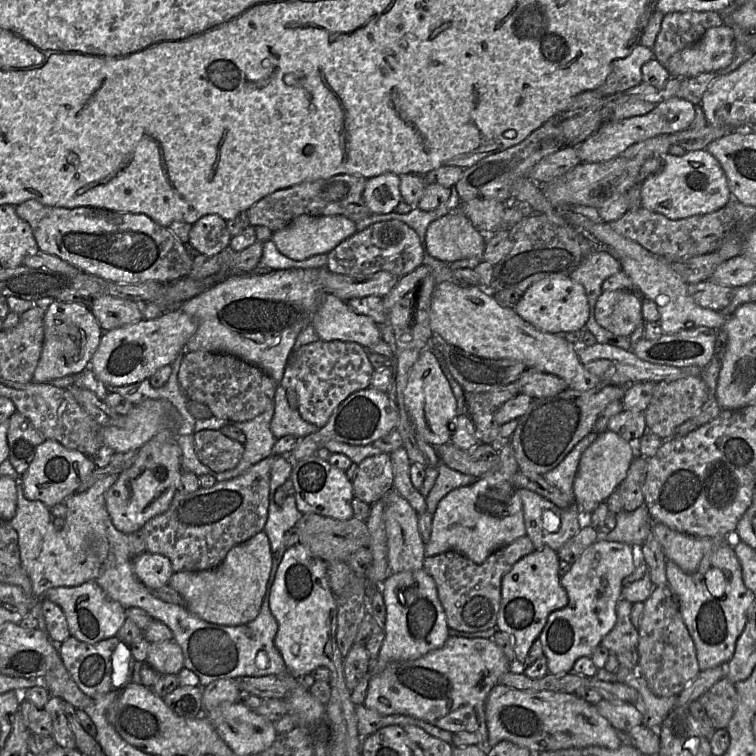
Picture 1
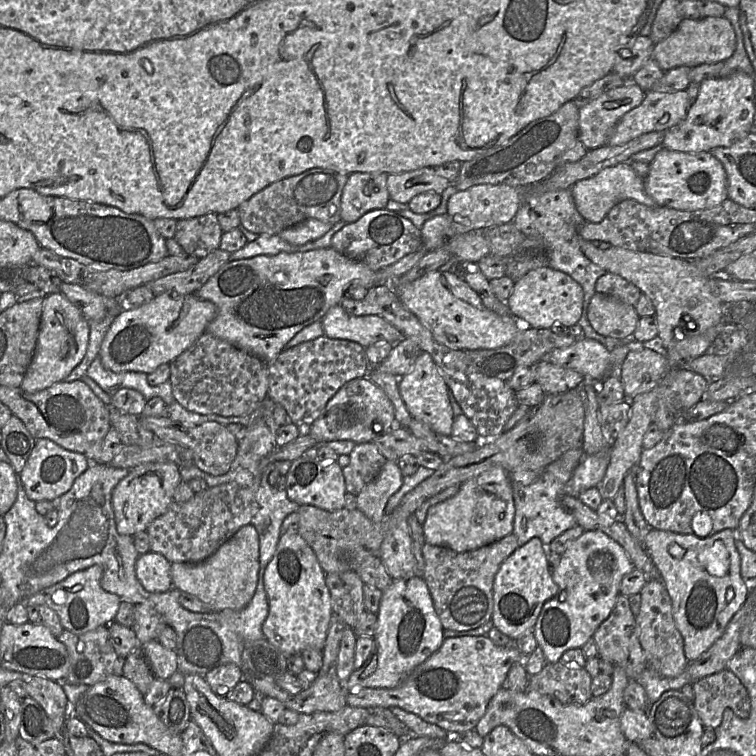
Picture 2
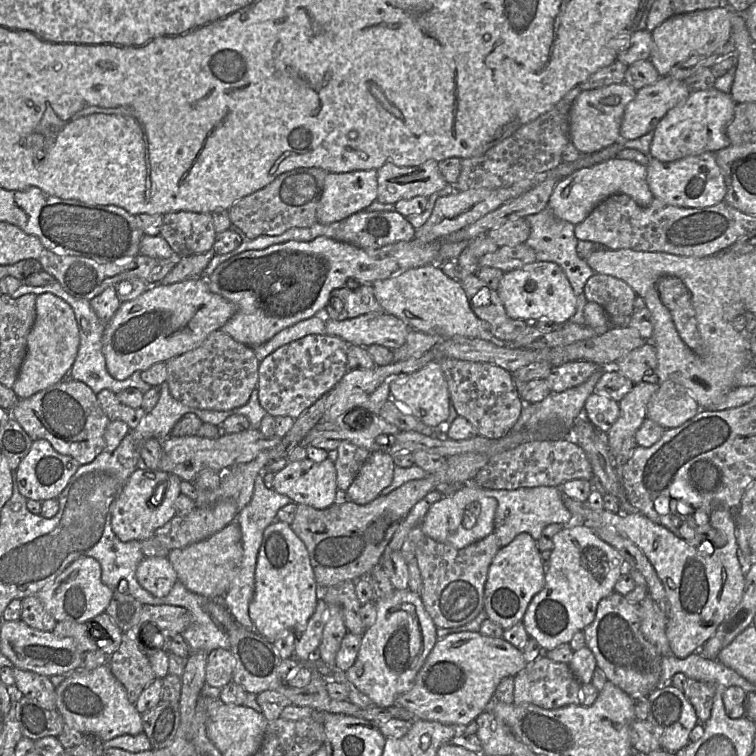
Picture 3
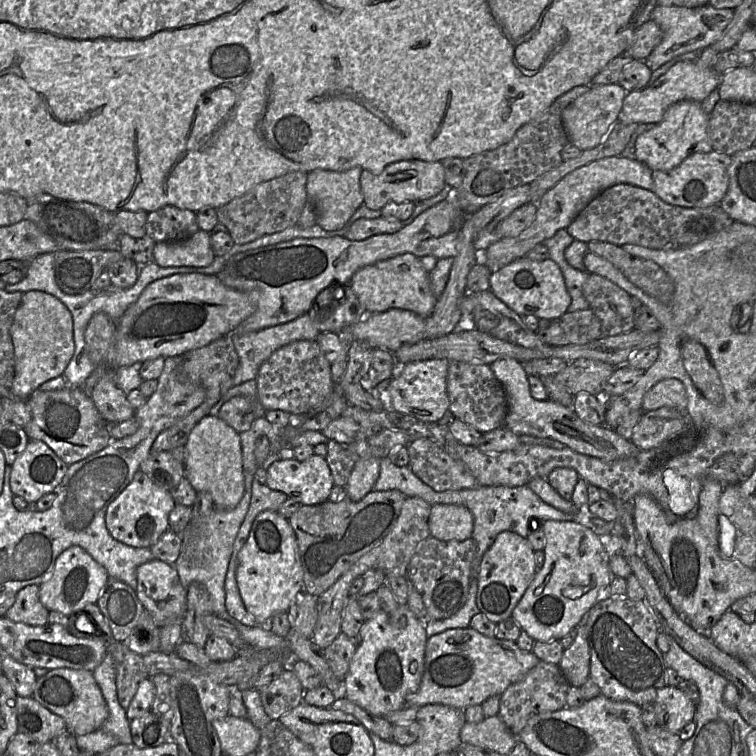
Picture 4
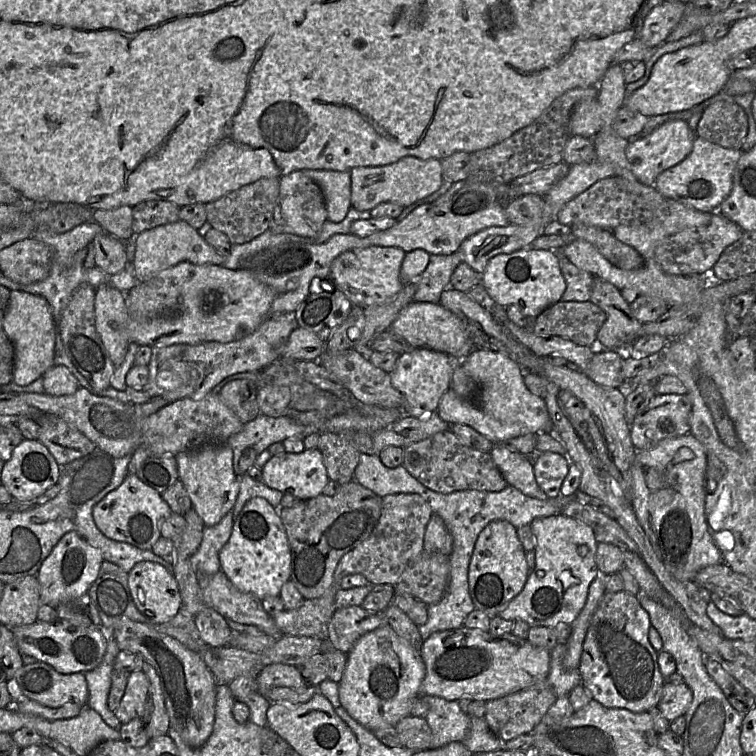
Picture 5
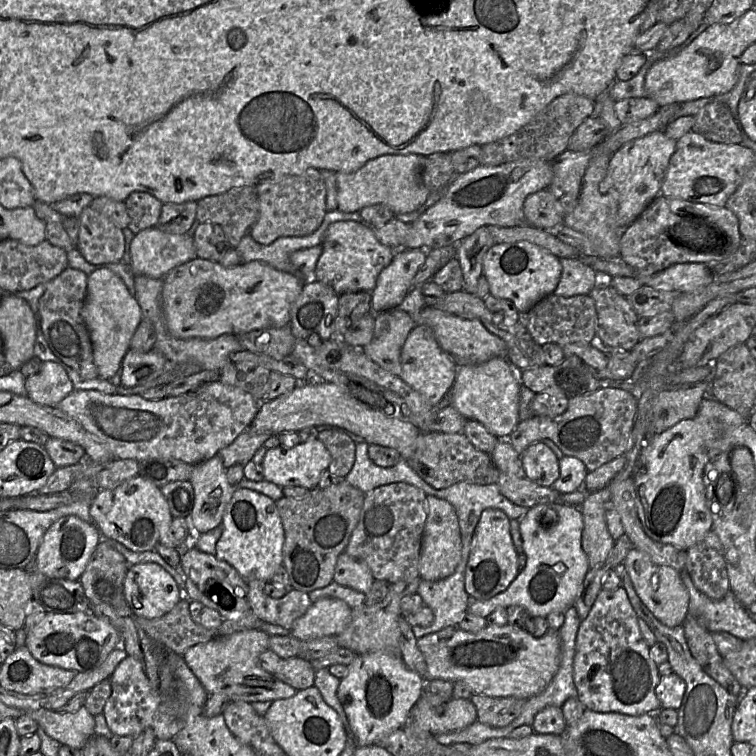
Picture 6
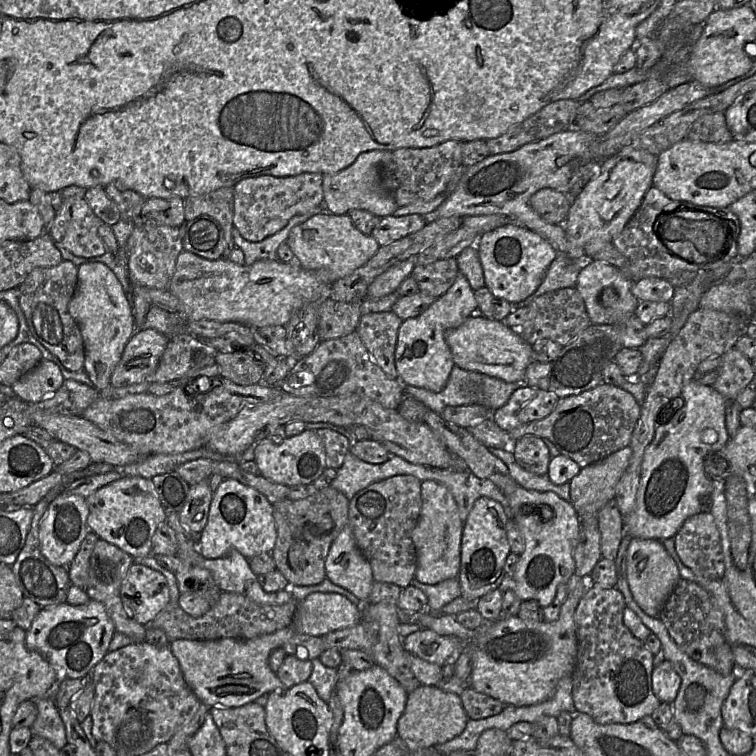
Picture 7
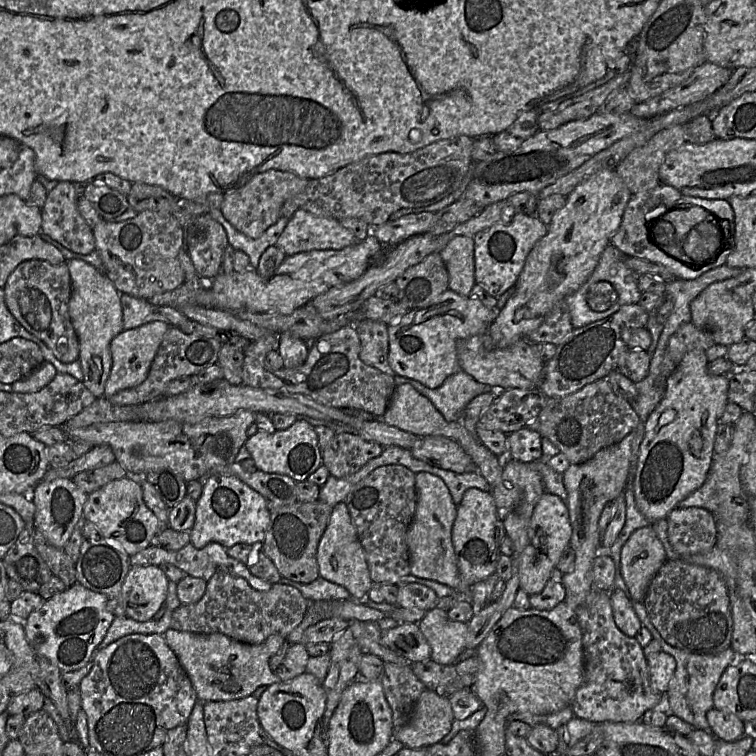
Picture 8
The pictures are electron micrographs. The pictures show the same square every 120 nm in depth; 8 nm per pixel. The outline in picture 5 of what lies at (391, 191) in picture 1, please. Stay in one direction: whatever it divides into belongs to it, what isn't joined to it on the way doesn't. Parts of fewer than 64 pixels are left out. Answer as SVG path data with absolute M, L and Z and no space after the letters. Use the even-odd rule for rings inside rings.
M303 169L321 188L327 209L327 219L339 223L345 219L351 204L351 172Z

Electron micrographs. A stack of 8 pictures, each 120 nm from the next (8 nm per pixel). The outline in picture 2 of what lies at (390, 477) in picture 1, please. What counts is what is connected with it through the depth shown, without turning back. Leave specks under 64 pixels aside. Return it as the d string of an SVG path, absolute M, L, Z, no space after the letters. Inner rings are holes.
M372 442L356 444L349 458L349 464L342 470L346 491L356 496L378 476L387 459Z

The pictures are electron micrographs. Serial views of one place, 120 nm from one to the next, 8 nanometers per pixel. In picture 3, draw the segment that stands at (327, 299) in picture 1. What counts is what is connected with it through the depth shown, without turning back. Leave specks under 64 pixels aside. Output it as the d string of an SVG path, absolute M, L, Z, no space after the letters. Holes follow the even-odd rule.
M367 313L341 321L326 319L326 334L364 348L377 344L395 350L410 332L405 322L387 313Z

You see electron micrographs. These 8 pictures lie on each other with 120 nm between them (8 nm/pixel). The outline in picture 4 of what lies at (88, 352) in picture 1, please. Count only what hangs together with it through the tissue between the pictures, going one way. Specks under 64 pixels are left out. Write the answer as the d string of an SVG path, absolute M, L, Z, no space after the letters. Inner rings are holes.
M38 290L23 293L10 329L14 347L13 394L27 400L39 386L63 374L74 351L74 324L68 308L55 296Z

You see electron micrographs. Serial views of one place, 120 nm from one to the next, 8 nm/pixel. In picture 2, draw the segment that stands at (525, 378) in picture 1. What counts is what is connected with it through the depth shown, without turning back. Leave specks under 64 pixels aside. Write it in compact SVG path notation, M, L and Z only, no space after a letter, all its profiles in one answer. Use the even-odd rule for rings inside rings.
M539 361L534 365L536 383L546 394L561 394L580 386L584 376L572 369L556 366L545 361Z

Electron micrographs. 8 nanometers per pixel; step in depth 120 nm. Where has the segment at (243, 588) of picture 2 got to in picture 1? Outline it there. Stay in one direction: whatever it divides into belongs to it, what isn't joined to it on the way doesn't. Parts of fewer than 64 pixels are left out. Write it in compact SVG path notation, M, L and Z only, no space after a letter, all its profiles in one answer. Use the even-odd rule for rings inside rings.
M261 531L233 547L217 567L210 570L174 572L169 585L183 596L185 607L202 620L218 625L239 626L258 616L272 561L269 538Z

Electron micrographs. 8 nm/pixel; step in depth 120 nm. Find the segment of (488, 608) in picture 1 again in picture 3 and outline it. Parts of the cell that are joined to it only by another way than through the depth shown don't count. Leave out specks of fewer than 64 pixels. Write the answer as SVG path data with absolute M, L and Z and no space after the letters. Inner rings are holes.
M495 533L457 549L423 537L415 550L422 577L420 596L423 605L437 628L452 628L468 624L484 610L484 589L489 567L501 549Z

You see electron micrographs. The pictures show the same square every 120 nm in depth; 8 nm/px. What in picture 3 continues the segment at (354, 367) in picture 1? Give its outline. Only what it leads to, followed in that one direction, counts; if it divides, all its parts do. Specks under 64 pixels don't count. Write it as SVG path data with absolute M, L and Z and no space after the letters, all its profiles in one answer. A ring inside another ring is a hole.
M310 334L285 344L265 357L259 365L258 400L266 412L274 417L290 416L294 420L324 394L332 390L348 372L347 348L344 340L328 334Z

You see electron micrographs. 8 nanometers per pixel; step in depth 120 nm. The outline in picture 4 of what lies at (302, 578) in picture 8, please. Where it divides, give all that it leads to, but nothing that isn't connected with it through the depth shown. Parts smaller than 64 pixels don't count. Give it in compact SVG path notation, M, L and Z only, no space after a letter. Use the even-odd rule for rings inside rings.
M372 490L357 502L346 496L340 502L301 505L288 522L297 538L304 591L318 598L364 554L379 546L394 527L406 497L399 490Z

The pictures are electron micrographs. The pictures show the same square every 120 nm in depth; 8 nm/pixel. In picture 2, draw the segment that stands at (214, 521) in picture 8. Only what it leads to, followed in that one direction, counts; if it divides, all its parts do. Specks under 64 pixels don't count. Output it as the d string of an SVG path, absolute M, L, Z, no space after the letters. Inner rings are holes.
M298 532L282 533L264 573L269 613L262 625L265 637L286 657L308 648L323 649L333 615L331 596L313 549Z

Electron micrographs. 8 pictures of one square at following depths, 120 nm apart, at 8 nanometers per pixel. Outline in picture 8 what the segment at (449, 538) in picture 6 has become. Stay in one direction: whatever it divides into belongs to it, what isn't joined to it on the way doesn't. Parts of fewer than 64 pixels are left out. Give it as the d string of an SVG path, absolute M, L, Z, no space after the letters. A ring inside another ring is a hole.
M428 472L415 474L417 493L416 511L406 532L410 557L410 573L419 578L437 581L461 592L470 600L470 587L463 583L452 542L452 527L457 515L457 505L445 482Z

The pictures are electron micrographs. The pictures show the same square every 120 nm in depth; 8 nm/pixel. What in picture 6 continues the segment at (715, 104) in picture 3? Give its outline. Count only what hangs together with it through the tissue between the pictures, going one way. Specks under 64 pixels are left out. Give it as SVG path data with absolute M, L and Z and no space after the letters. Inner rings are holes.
M660 130L625 143L612 155L599 191L601 194L609 190L618 193L618 217L621 225L630 225L660 194L661 183L675 149L676 140Z

